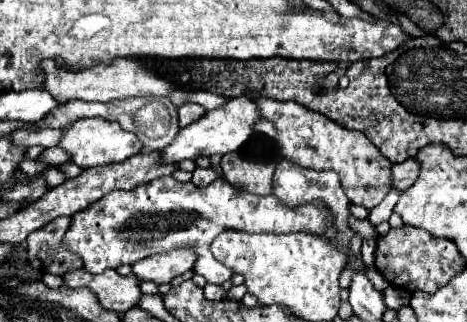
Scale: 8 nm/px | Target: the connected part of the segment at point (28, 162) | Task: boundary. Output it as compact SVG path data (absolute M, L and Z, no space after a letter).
M24 159L20 163L20 168L23 172L28 174L29 176L34 176L36 174L41 173L44 169L48 168L49 166L38 159Z

